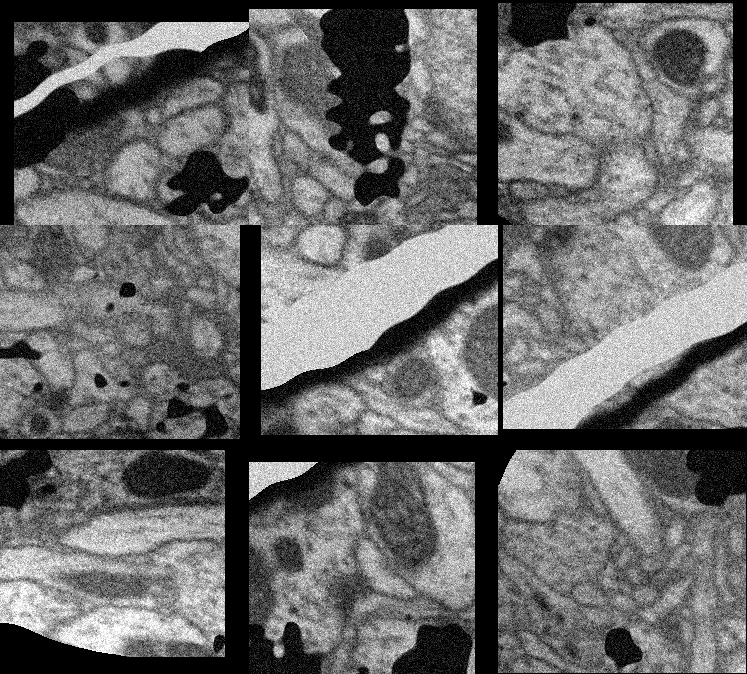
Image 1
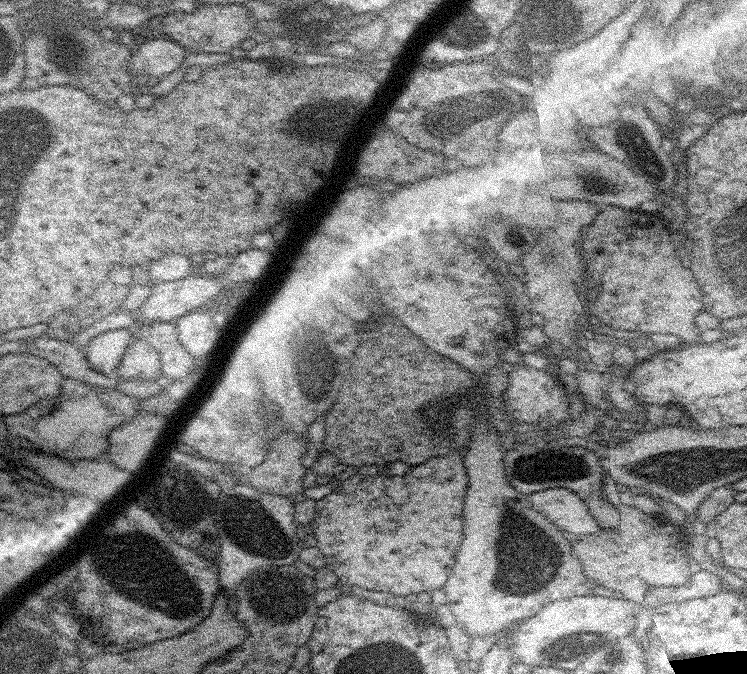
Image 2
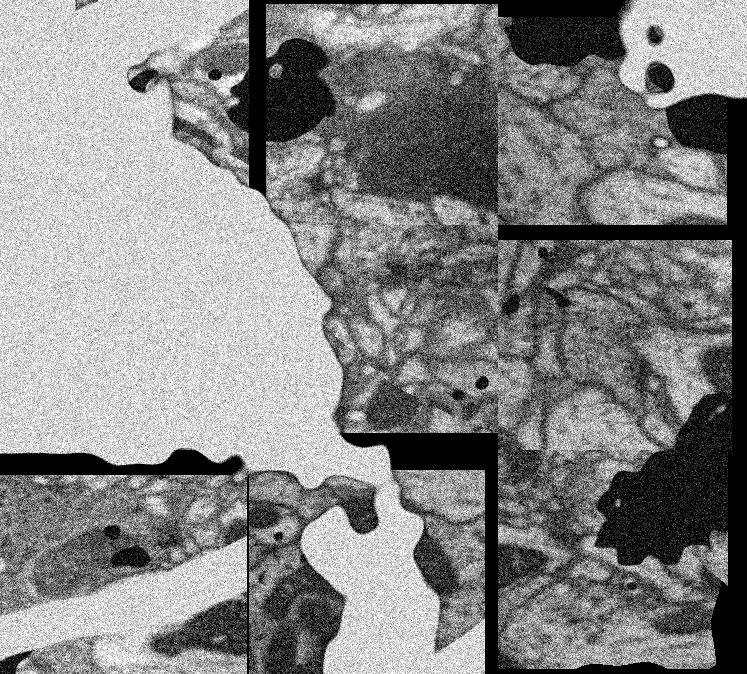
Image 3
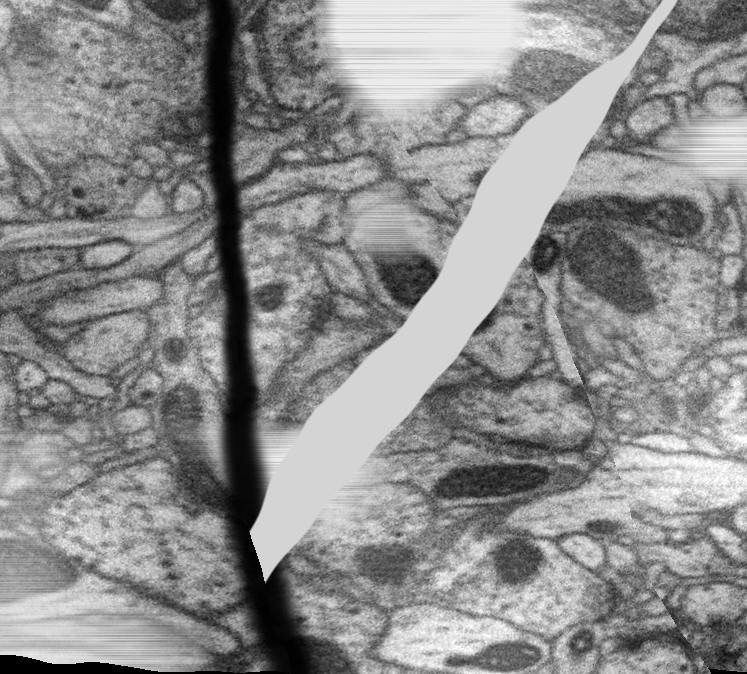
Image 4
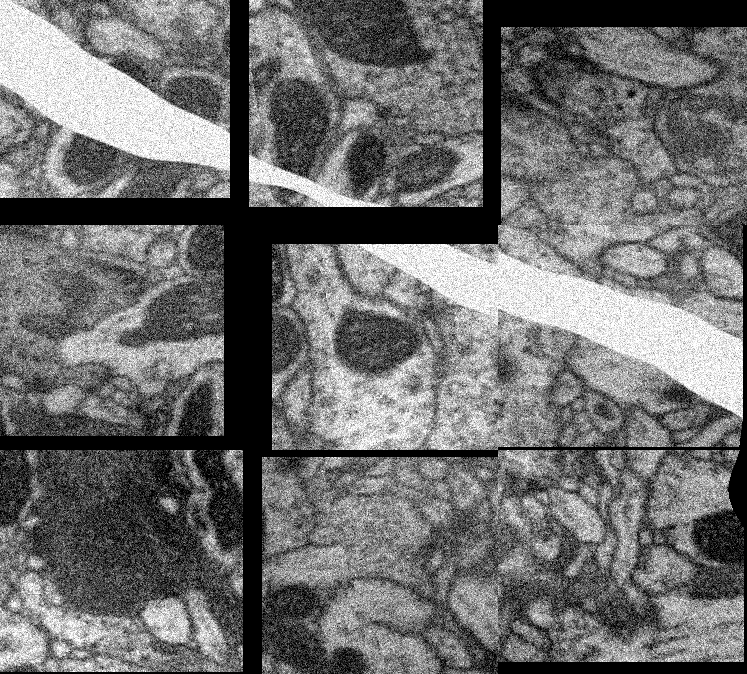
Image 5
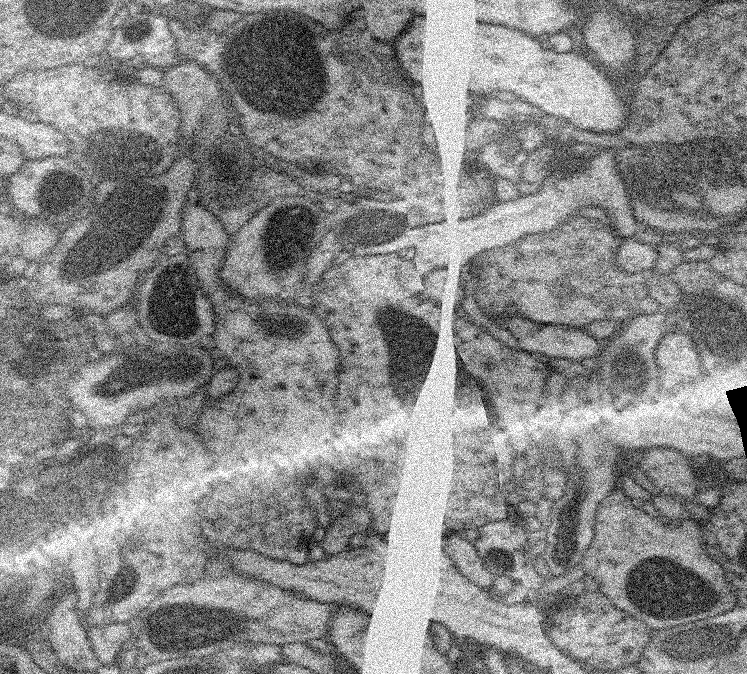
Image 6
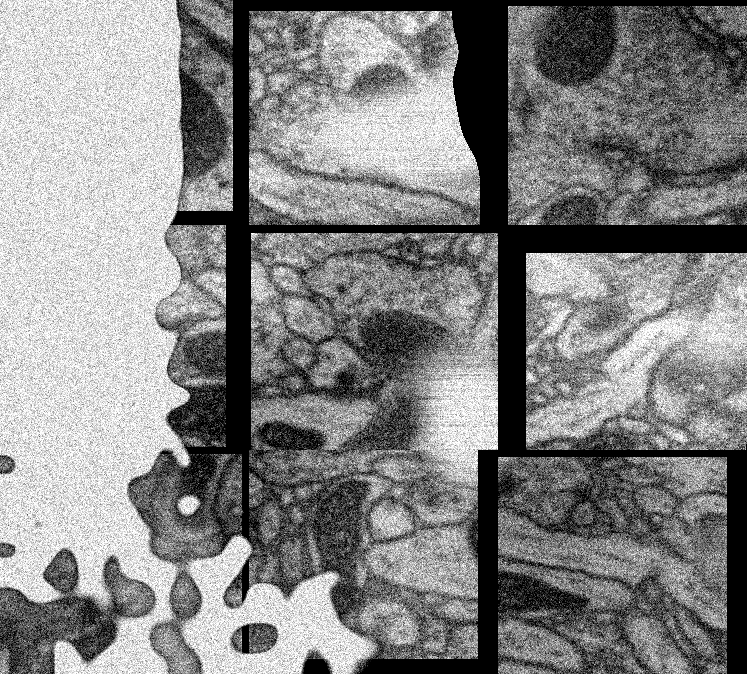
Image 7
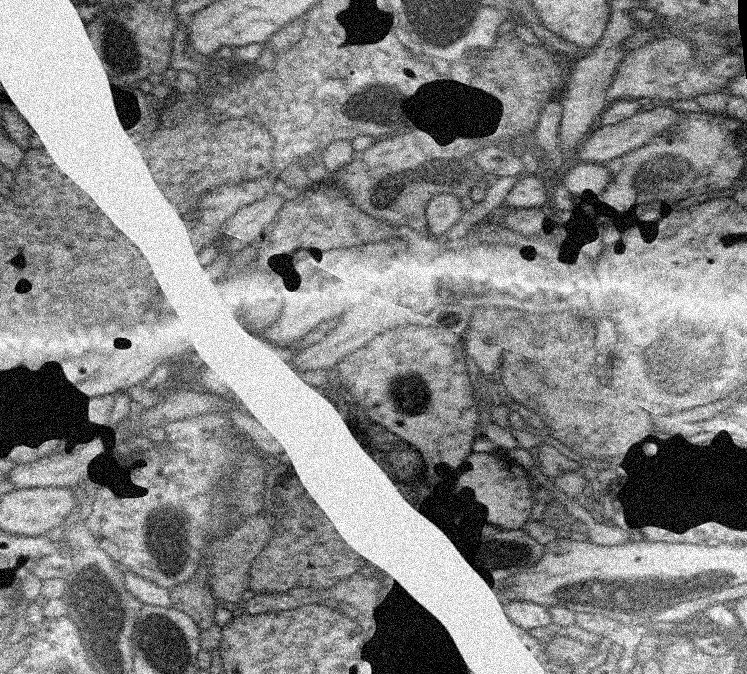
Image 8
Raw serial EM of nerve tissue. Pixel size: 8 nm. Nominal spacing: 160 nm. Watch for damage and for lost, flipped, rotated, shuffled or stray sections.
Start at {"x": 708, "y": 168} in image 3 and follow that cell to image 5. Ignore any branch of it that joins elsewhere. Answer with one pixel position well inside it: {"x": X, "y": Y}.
{"x": 636, "y": 259}

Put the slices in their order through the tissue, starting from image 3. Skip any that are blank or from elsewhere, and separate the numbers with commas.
3, 5, 6, 7, 1, 4, 8, 2

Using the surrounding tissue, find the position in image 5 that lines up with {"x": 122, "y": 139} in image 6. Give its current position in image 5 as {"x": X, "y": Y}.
{"x": 185, "y": 34}

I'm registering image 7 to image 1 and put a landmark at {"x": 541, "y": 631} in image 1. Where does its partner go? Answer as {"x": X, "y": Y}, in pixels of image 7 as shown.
{"x": 410, "y": 459}

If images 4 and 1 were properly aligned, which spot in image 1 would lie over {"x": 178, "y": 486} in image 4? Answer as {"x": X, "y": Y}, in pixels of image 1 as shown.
{"x": 612, "y": 55}

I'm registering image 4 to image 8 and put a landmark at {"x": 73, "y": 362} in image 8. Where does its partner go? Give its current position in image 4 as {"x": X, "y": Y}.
{"x": 192, "y": 195}

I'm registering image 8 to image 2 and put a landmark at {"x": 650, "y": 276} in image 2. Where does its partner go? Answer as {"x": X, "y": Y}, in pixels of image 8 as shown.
{"x": 610, "y": 405}

